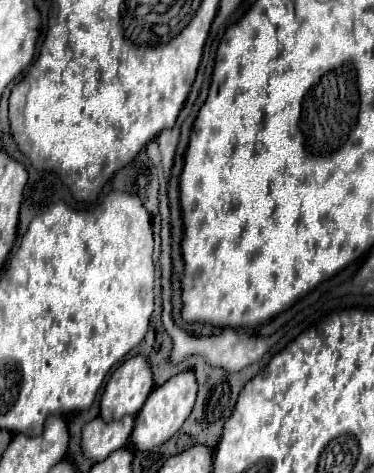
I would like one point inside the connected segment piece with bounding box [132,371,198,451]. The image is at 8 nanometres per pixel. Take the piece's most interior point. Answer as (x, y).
(166, 409)

